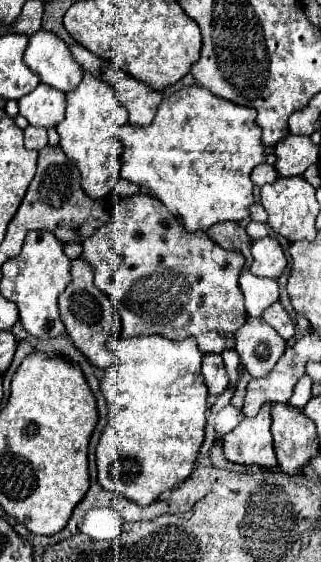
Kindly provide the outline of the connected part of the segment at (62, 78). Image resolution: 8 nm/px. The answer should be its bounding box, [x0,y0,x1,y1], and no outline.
[24,30,82,92]

